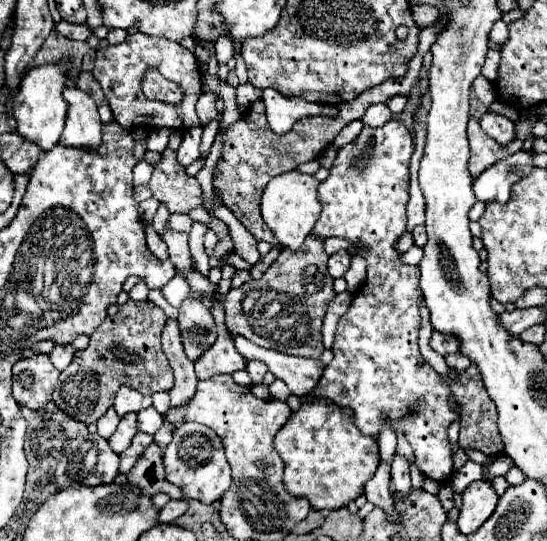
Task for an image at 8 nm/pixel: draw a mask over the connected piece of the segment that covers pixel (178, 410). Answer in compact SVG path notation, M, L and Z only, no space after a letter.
M185 402L185 404L181 404L181 406L171 406L171 408L165 412L165 416L163 416L165 422L171 424L173 428L177 428L179 424L183 424L183 416L185 416L187 404L189 404L189 402Z

